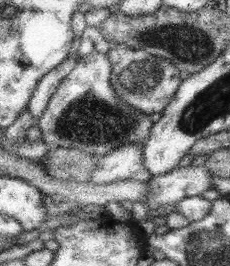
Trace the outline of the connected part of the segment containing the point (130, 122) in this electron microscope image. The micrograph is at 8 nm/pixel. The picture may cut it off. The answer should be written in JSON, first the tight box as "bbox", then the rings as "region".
{"bbox":[37,52,153,159],"region":[[[91,52],[87,56],[78,56],[73,69],[59,82],[45,111],[37,119],[40,140],[49,148],[69,147],[99,159],[123,143],[133,143],[142,149],[153,124],[149,115],[127,105],[114,93],[109,83],[110,73],[106,54]]]}

